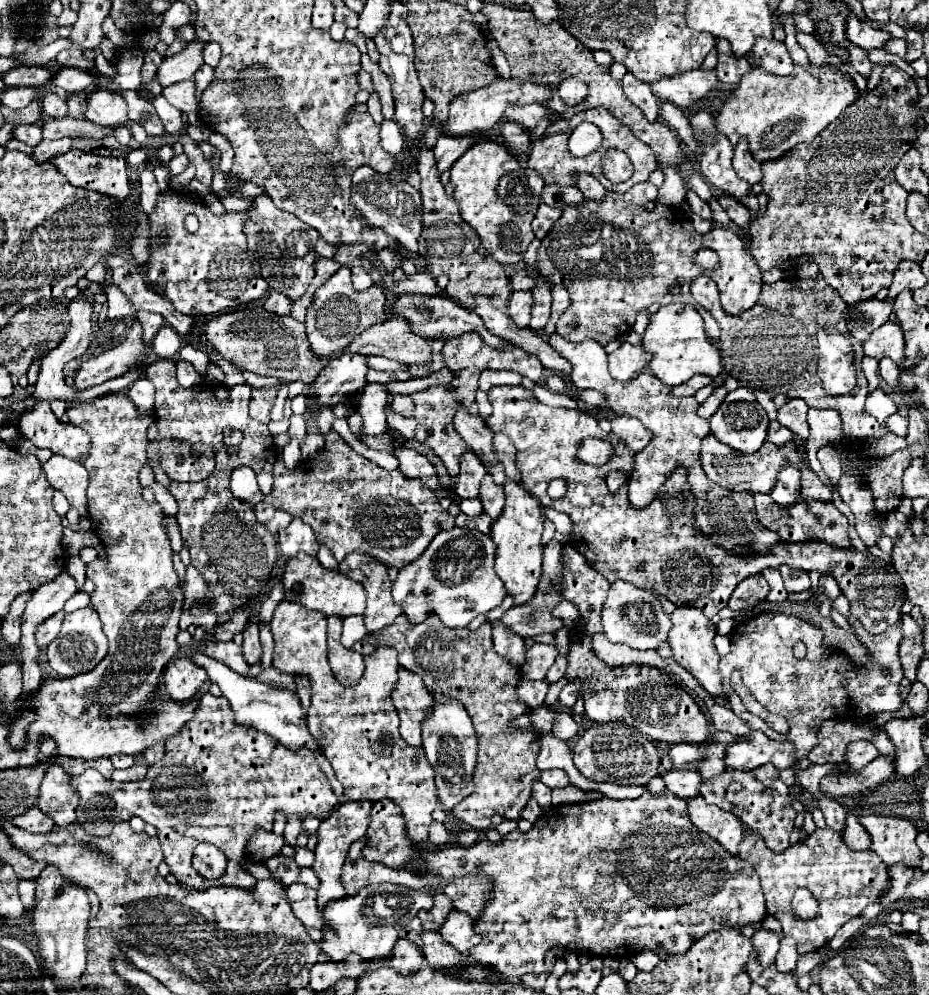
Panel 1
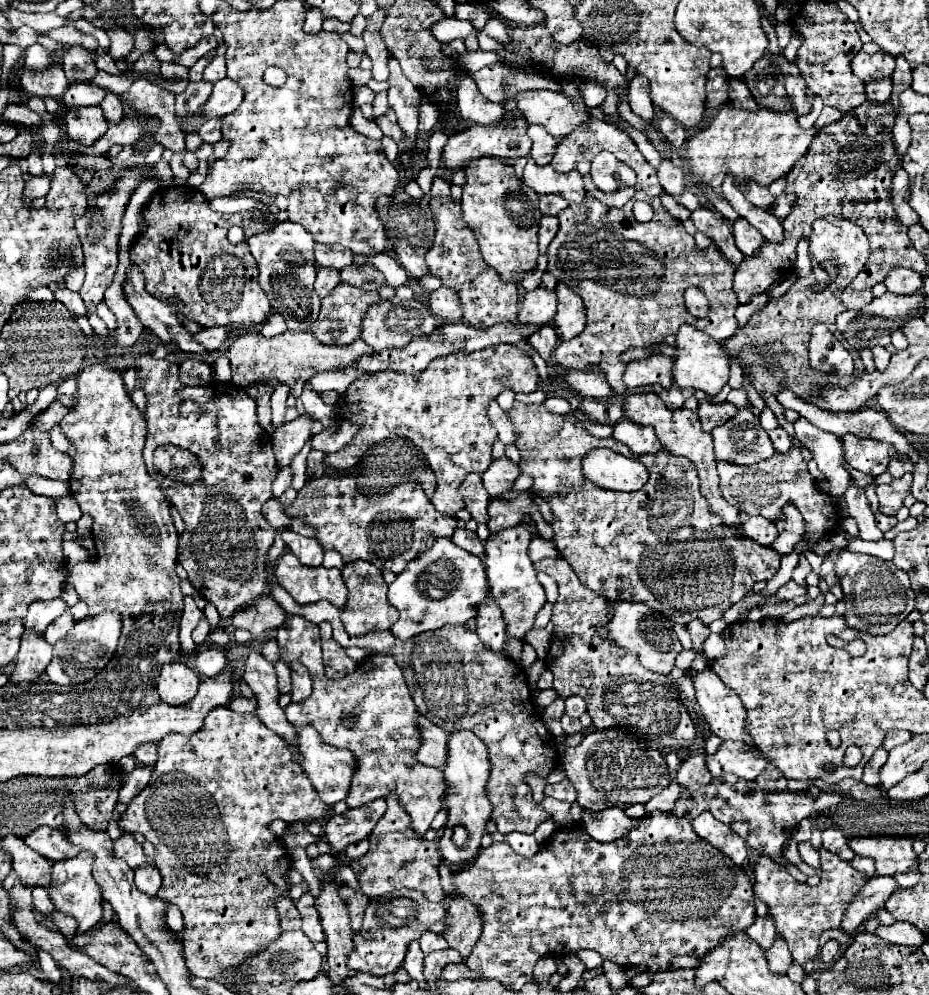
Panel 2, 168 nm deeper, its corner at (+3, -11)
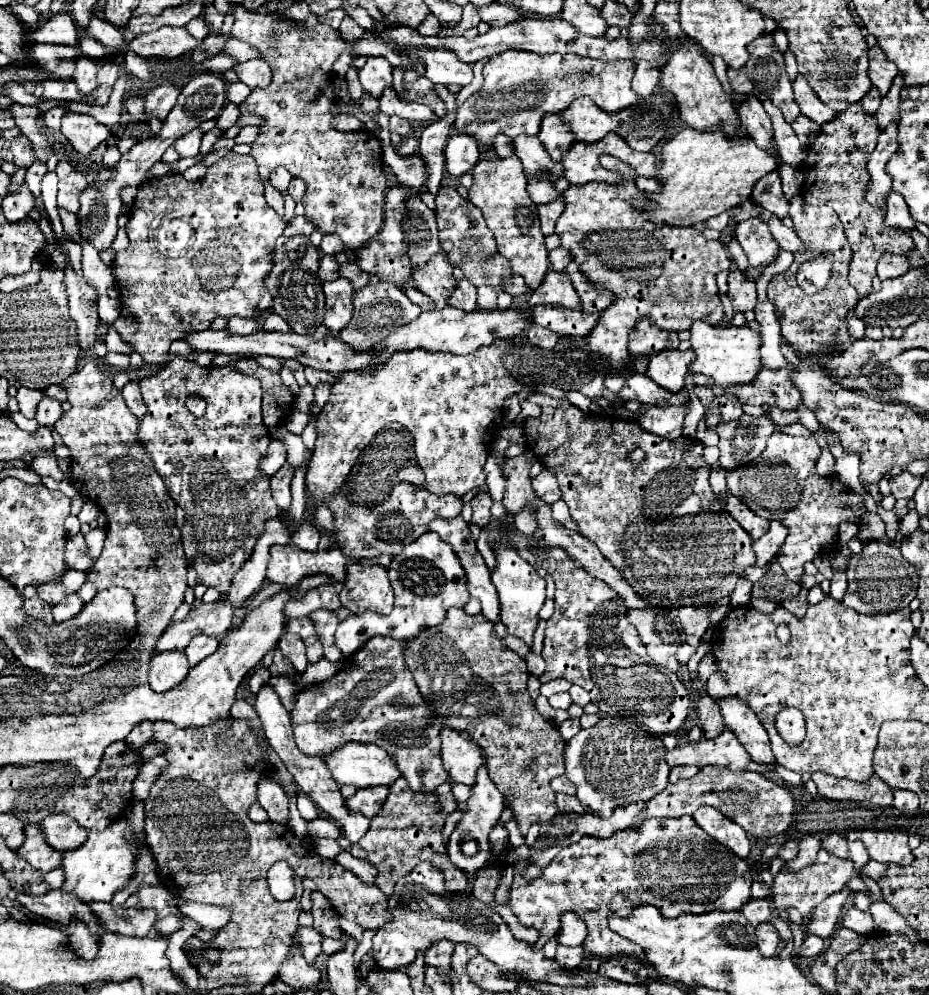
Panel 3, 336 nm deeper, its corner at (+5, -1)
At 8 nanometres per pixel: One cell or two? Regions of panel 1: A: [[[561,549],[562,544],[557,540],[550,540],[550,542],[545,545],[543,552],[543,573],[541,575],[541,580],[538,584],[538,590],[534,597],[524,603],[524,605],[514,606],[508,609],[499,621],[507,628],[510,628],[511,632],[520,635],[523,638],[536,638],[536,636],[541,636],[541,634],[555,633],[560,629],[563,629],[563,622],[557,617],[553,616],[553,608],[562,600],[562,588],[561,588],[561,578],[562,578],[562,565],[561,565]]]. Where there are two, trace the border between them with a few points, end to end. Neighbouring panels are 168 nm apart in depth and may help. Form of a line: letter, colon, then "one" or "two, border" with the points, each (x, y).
A: one

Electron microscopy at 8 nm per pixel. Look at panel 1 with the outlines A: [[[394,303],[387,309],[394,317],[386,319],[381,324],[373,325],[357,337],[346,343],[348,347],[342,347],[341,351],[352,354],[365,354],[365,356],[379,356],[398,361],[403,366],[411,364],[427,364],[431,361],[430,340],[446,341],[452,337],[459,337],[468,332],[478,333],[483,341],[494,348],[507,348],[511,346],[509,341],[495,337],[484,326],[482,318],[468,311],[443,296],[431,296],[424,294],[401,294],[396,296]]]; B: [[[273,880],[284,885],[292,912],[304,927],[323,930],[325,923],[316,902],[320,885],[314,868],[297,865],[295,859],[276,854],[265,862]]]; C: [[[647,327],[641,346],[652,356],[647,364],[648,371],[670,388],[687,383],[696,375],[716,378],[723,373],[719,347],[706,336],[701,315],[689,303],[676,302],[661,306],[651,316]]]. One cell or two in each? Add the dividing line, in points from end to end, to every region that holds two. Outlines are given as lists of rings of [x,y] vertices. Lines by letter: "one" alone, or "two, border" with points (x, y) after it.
A: two, border (394, 316), (401, 317), (413, 332), (429, 340)
B: two, border (285, 888), (289, 884), (300, 883), (316, 890)
C: one

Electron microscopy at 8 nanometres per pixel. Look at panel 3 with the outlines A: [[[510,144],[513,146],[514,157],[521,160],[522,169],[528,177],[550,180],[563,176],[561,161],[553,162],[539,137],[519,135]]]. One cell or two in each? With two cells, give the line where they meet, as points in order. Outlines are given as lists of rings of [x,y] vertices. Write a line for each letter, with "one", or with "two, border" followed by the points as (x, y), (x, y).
A: one

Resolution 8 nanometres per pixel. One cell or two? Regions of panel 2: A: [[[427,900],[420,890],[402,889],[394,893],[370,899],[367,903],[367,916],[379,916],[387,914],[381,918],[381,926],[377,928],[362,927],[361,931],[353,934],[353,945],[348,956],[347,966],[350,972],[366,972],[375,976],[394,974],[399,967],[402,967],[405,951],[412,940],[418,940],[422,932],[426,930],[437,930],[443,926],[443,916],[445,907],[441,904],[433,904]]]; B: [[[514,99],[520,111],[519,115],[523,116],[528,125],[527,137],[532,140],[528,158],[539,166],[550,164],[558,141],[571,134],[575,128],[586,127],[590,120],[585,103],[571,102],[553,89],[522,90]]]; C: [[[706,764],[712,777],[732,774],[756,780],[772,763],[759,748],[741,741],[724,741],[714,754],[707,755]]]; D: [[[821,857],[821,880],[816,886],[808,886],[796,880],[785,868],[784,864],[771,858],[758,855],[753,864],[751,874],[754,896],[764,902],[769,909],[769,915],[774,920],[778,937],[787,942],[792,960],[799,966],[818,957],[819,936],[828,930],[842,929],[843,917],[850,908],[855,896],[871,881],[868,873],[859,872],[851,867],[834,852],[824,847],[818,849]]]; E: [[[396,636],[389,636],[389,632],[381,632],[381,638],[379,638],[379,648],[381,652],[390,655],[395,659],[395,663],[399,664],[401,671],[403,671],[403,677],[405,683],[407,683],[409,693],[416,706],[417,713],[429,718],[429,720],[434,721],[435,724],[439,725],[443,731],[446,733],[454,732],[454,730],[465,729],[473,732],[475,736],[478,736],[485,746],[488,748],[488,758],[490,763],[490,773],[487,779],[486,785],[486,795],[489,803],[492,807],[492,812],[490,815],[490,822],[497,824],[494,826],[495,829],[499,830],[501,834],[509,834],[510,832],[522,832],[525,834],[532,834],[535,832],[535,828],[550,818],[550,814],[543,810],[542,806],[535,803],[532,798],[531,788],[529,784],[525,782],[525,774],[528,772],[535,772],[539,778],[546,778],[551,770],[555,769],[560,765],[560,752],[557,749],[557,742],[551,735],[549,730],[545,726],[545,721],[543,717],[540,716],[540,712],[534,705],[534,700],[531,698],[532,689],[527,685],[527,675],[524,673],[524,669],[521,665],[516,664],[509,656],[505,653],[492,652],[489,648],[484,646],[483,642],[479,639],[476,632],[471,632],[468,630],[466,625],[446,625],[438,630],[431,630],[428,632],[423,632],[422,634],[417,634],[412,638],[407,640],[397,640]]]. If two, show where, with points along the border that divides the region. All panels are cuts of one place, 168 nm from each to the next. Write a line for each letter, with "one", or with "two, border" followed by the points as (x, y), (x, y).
A: one
B: two, border (528, 125), (538, 124), (558, 140)
C: one
D: one
E: one

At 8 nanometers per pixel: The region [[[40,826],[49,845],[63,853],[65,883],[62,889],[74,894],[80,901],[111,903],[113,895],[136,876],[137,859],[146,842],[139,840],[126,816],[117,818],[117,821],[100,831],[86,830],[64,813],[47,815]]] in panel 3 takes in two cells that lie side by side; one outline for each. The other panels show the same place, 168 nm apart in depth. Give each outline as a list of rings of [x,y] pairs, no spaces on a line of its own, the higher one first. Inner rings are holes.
[[[52,813],[40,823],[47,842],[58,852],[68,852],[81,847],[90,831],[78,825],[71,816],[64,813]]]
[[[126,816],[117,818],[103,830],[90,831],[81,847],[63,853],[65,883],[62,889],[74,894],[80,901],[111,903],[113,895],[136,876],[136,863],[143,847],[146,847],[146,842],[139,840]]]

